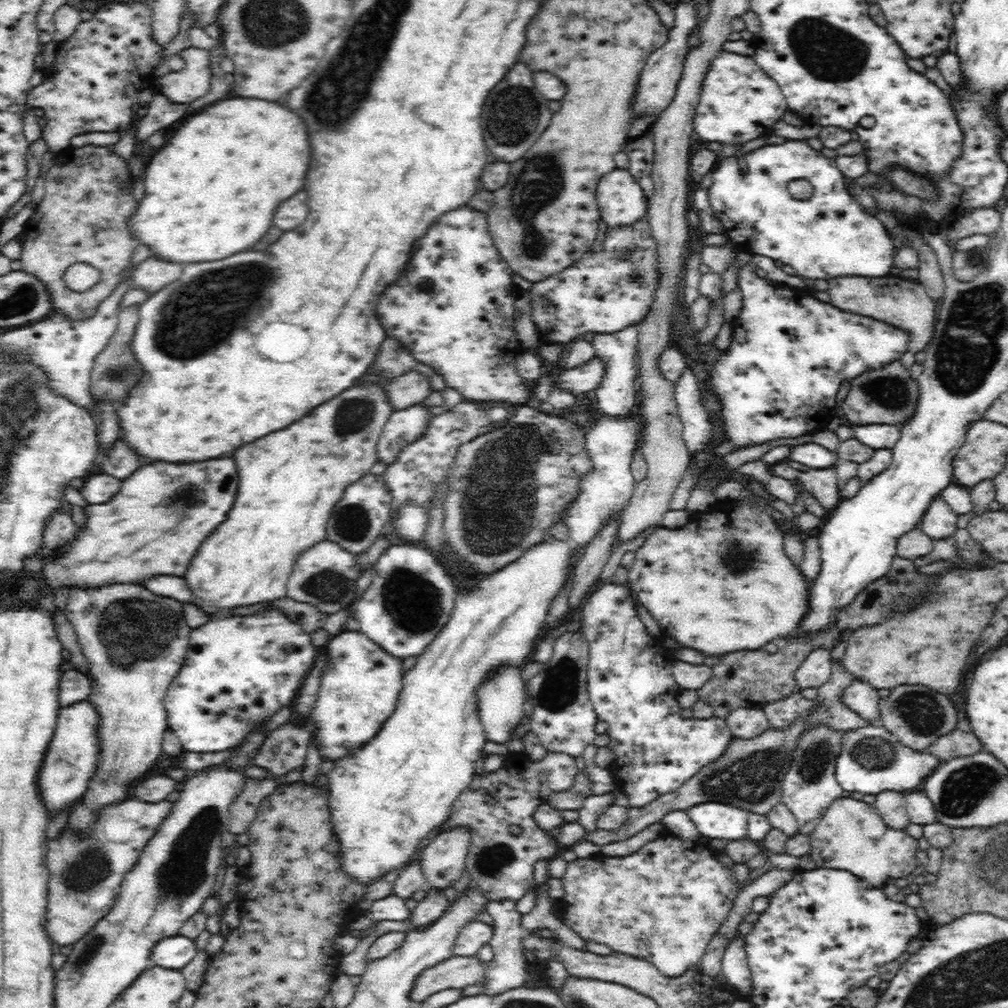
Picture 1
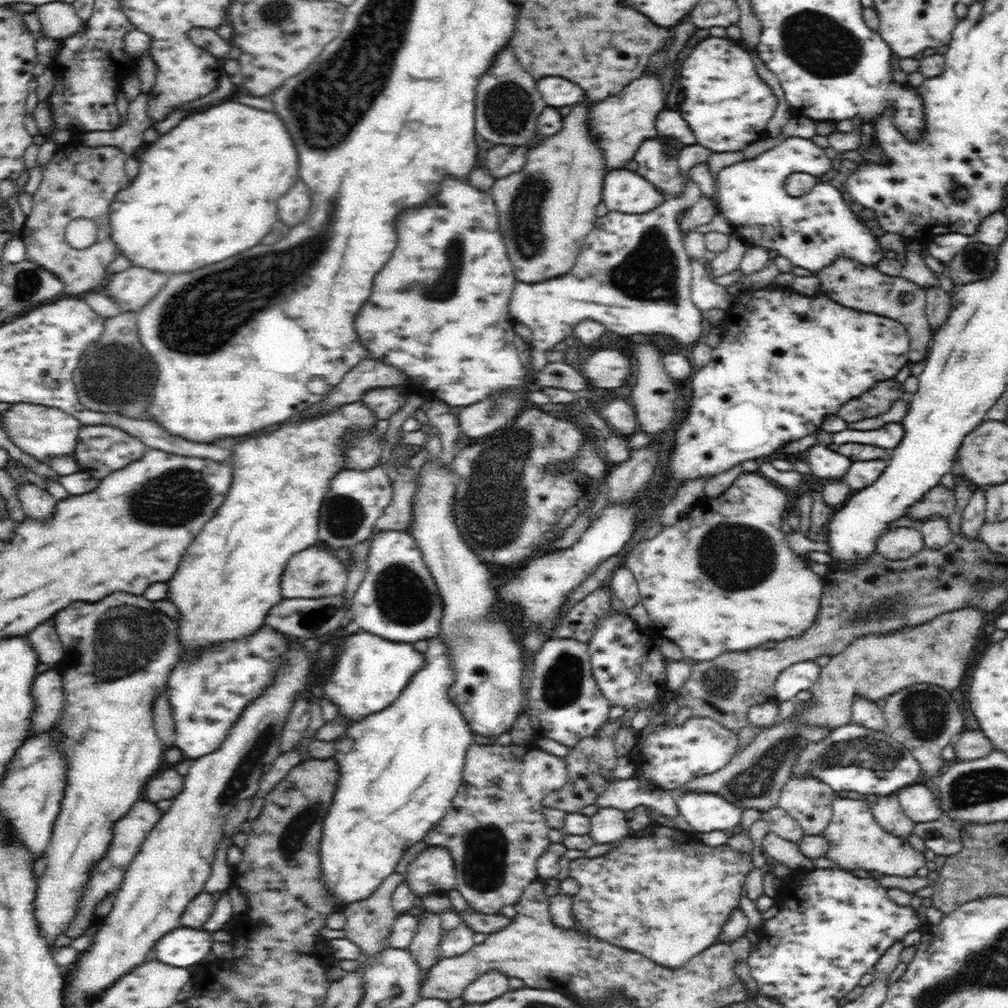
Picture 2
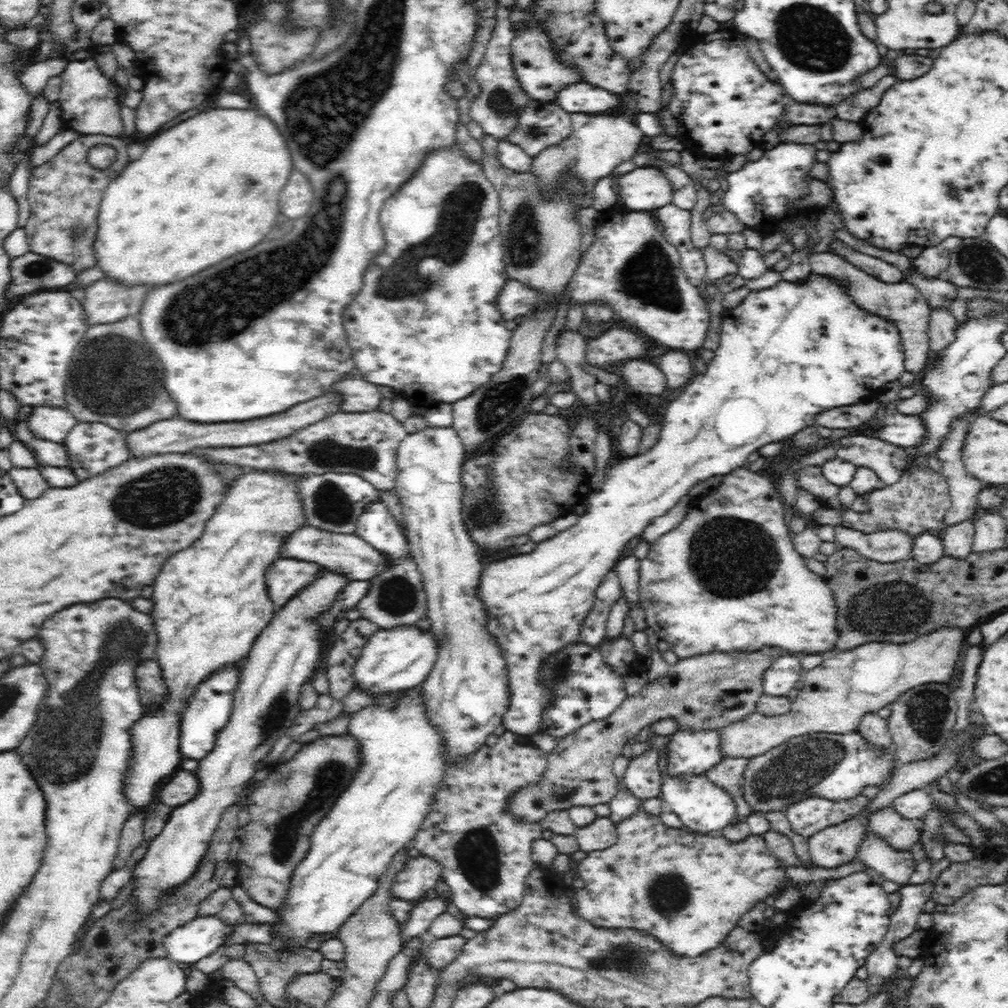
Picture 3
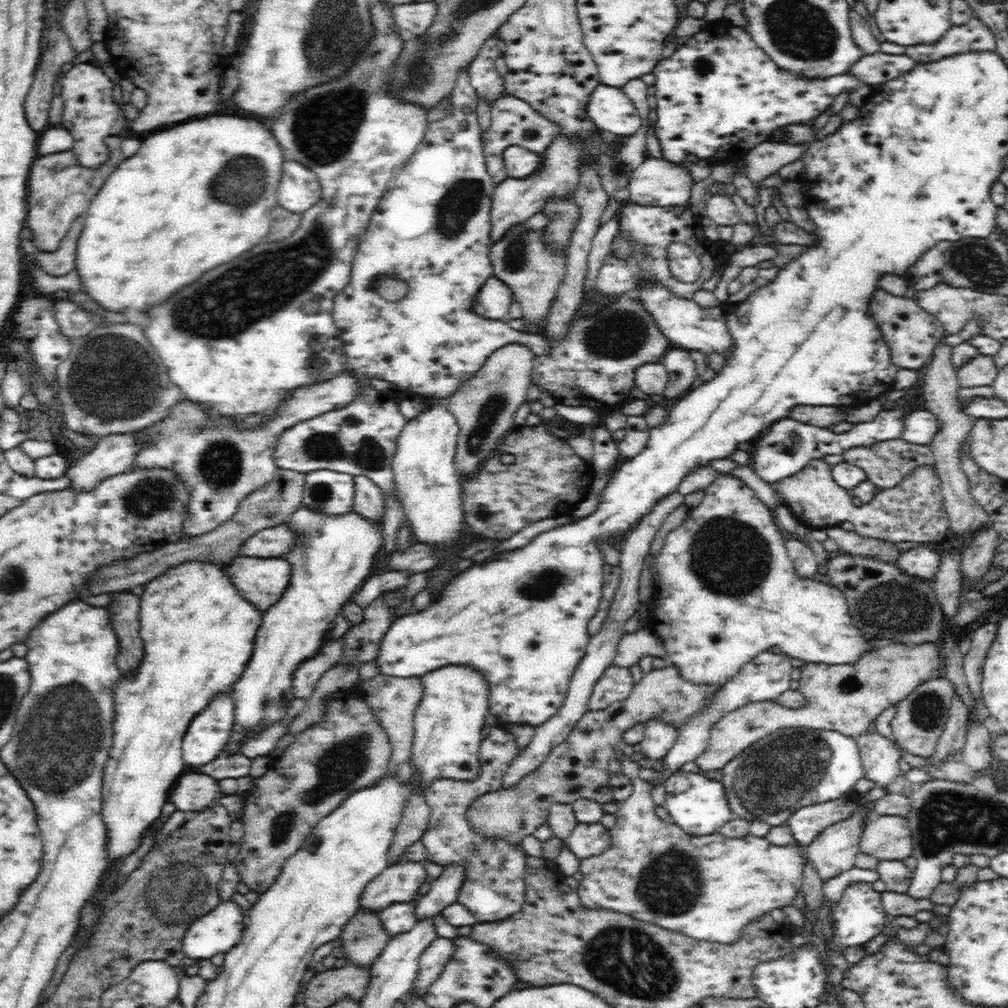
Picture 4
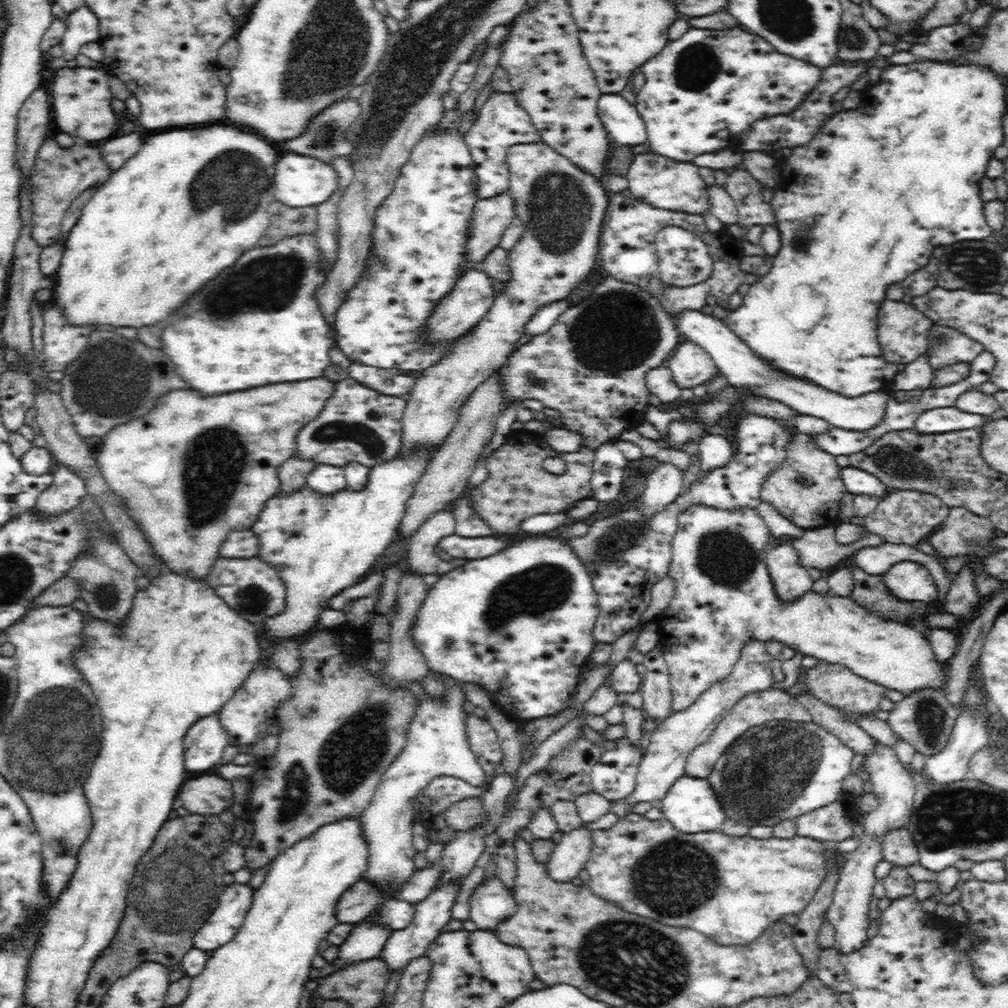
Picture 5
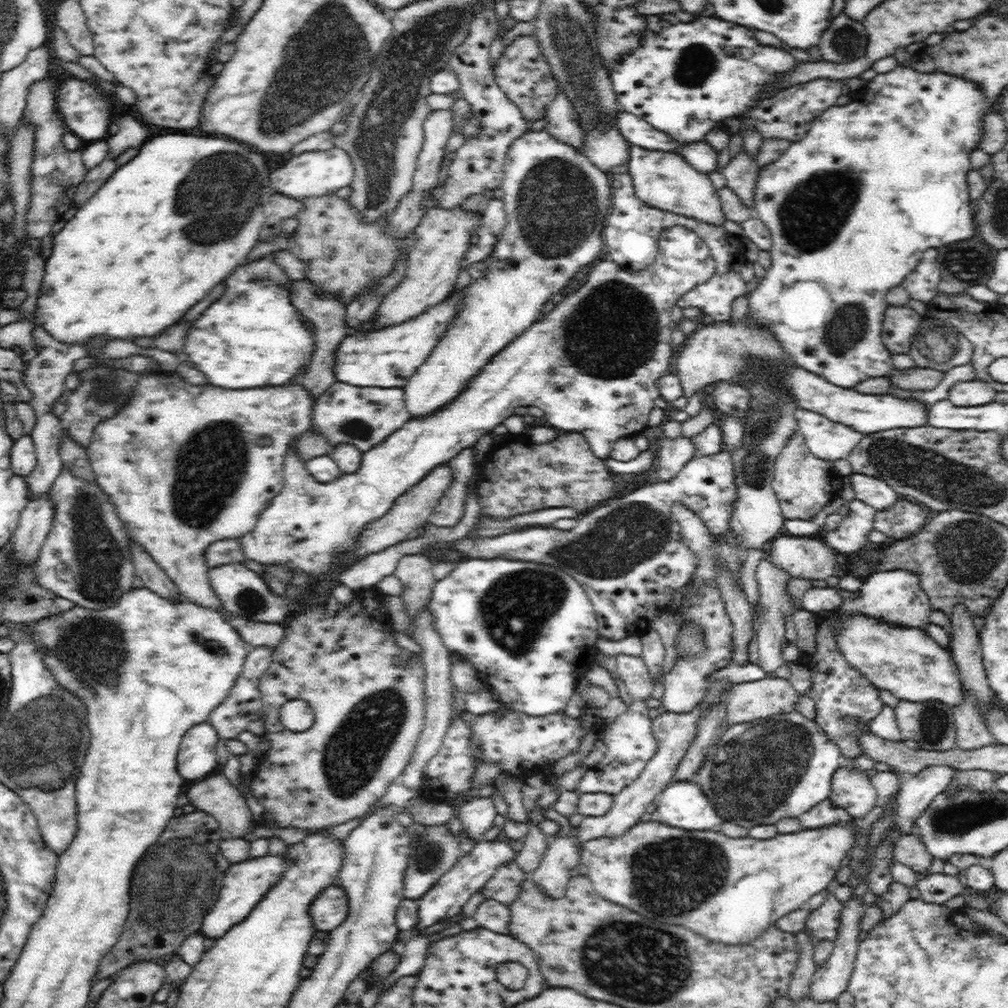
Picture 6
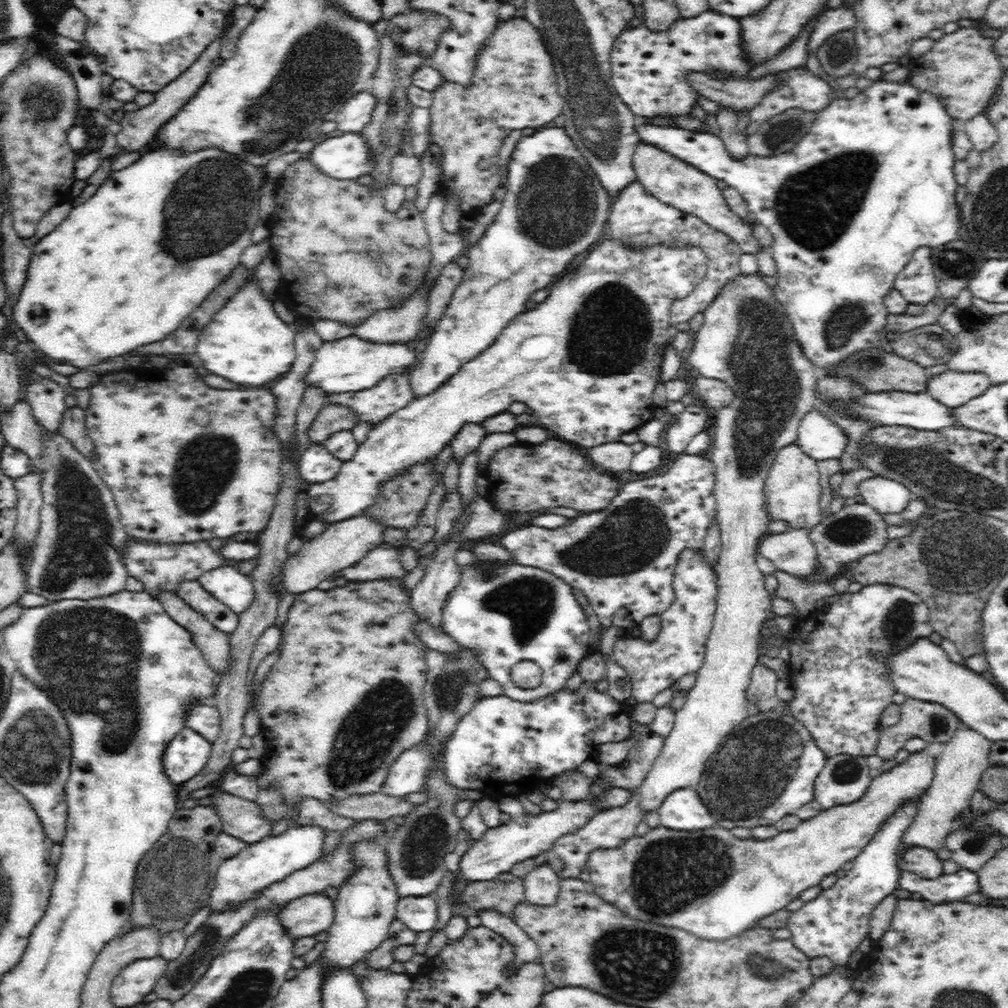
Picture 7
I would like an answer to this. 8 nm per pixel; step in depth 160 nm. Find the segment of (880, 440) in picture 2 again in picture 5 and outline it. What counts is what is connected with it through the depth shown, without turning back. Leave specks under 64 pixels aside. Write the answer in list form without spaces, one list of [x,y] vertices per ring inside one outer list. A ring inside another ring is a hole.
[[[955,406],[927,410],[918,416],[914,429],[922,434],[942,434],[957,430],[980,429],[990,418],[962,411]]]

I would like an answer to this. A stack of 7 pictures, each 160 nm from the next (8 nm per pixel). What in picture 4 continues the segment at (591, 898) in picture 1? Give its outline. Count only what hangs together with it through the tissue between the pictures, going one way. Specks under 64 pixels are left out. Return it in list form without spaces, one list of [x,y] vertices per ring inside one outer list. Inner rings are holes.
[[[628,756],[621,762],[621,771],[624,775],[628,776],[634,790],[632,790],[630,798],[618,802],[618,810],[613,814],[616,817],[616,822],[614,827],[609,830],[610,846],[606,849],[606,852],[586,858],[579,866],[579,871],[583,874],[583,879],[579,882],[577,891],[584,907],[588,909],[608,909],[630,915],[632,918],[638,918],[638,920],[644,920],[644,922],[654,922],[654,924],[658,924],[662,928],[668,928],[668,930],[674,930],[674,932],[682,932],[682,934],[686,934],[686,936],[698,939],[699,941],[734,944],[740,940],[742,928],[748,926],[750,922],[754,922],[756,918],[760,918],[760,916],[764,916],[764,914],[768,914],[768,912],[772,912],[776,908],[782,909],[784,906],[792,906],[792,901],[796,898],[798,890],[802,888],[804,863],[809,860],[809,854],[803,845],[796,842],[794,844],[787,844],[786,846],[776,846],[766,837],[757,837],[750,834],[742,838],[728,838],[720,832],[704,836],[689,835],[674,822],[662,820],[657,815],[655,811],[656,805],[650,795],[653,785],[640,778],[640,769],[640,765],[636,761],[632,761],[632,759],[628,759]]]

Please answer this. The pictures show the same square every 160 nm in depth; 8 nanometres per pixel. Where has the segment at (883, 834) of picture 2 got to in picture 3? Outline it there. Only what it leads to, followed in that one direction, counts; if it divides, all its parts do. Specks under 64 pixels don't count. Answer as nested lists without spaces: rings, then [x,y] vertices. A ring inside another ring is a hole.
[[[866,830],[864,840],[858,848],[859,854],[854,862],[874,868],[885,880],[892,880],[901,886],[908,885],[908,880],[915,872],[916,865],[910,850],[896,850],[877,834]]]

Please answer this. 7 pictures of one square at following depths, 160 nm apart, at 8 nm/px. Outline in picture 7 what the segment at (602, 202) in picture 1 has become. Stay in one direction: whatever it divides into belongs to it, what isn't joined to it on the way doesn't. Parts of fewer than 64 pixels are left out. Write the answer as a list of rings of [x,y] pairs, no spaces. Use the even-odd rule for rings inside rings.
[[[641,142],[633,152],[633,168],[636,180],[646,189],[646,192],[654,195],[659,201],[694,215],[715,230],[728,235],[738,244],[743,253],[758,254],[763,249],[754,237],[750,222],[746,223],[747,219],[739,217],[724,200],[723,190],[716,185],[717,179],[679,160],[666,150],[644,142]]]

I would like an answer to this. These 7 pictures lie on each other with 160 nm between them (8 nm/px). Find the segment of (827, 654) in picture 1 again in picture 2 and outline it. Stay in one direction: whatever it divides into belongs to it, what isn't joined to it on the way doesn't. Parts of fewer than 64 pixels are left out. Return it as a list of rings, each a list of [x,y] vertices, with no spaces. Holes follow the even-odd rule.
[[[814,660],[800,661],[780,671],[775,682],[775,700],[793,700],[802,690],[809,690],[818,680],[821,666]]]

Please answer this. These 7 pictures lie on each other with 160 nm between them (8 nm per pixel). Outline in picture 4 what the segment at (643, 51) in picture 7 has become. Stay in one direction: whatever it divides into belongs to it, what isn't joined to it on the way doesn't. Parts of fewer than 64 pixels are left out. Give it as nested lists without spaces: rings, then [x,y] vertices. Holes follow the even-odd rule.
[[[734,26],[714,32],[701,30],[682,39],[680,48],[670,57],[660,59],[651,73],[656,79],[652,100],[658,117],[654,122],[654,134],[660,141],[662,157],[676,165],[686,162],[690,154],[709,161],[711,158],[722,159],[730,152],[743,154],[768,141],[772,132],[782,126],[806,124],[818,118],[844,90],[854,92],[864,84],[849,73],[810,79],[784,70],[762,51],[750,33],[743,27]]]

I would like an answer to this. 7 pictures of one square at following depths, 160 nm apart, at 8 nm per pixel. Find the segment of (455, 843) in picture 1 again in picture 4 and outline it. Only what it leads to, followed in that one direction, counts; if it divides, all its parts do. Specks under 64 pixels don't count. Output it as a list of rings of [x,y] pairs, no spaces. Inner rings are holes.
[[[405,860],[386,867],[365,886],[364,892],[361,894],[359,910],[377,912],[395,902],[413,902],[412,898],[416,896],[416,893],[421,894],[428,885],[428,881],[425,880],[427,873],[424,865],[425,862]]]

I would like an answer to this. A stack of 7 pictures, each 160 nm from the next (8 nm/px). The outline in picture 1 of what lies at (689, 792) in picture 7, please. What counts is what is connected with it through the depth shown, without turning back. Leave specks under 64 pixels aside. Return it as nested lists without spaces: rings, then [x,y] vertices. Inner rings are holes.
[[[703,802],[685,809],[701,836],[740,840],[747,836],[749,811],[719,802]]]

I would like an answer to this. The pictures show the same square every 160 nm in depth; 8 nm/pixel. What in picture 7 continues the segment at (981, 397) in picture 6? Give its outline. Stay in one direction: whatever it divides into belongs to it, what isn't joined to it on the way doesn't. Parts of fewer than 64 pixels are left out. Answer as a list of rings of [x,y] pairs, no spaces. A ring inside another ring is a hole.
[[[944,370],[928,378],[925,392],[953,409],[981,395],[990,385],[986,374]]]

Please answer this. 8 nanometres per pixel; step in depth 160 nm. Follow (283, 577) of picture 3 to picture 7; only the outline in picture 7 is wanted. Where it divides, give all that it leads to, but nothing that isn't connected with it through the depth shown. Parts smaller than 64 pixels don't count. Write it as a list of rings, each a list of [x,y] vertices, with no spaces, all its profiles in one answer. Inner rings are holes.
[[[222,565],[209,570],[202,574],[199,582],[202,589],[238,614],[244,613],[254,602],[255,589],[250,576],[238,572],[233,566]]]

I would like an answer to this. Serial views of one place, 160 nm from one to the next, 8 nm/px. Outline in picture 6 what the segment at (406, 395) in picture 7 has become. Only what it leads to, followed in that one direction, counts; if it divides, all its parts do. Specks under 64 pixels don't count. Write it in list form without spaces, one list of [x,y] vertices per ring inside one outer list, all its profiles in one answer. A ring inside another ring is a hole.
[[[336,381],[314,401],[312,427],[309,430],[324,435],[330,448],[340,443],[350,443],[358,450],[367,452],[410,418],[404,391],[400,387],[352,386]]]

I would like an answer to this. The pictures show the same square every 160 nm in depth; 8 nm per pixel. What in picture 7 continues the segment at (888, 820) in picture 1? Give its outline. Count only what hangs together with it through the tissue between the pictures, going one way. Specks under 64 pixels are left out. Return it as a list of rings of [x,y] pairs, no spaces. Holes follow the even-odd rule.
[[[910,846],[901,864],[902,870],[926,879],[935,879],[943,874],[943,862],[938,859],[936,852],[921,846]]]

